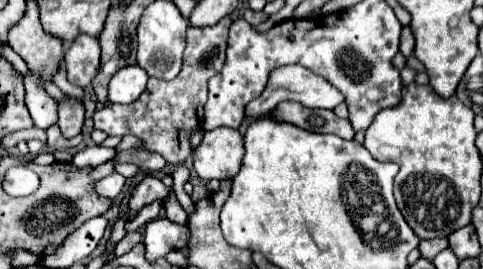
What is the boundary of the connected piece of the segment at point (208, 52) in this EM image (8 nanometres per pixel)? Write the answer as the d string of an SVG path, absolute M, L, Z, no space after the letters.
M223 18L217 26L211 28L187 28L187 48L183 54L183 68L179 76L171 82L153 82L149 78L149 88L141 94L139 100L123 106L109 104L95 112L95 128L107 132L109 136L133 134L143 142L145 150L159 152L169 164L179 166L191 156L191 134L201 128L201 112L207 100L207 82L215 76L225 62L227 34L231 18Z

